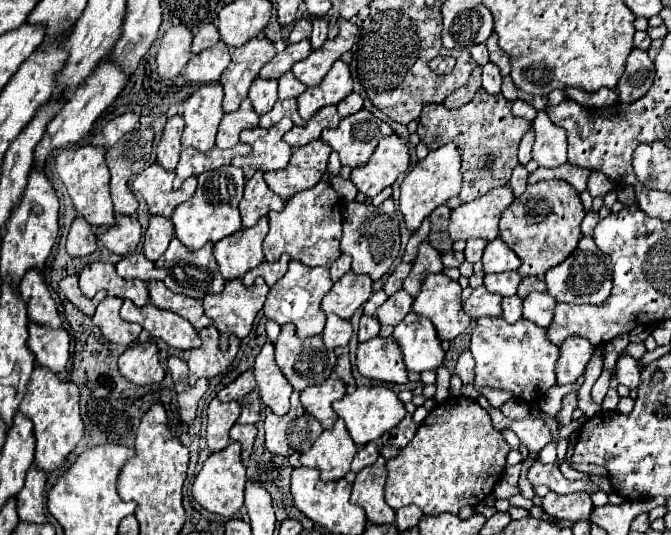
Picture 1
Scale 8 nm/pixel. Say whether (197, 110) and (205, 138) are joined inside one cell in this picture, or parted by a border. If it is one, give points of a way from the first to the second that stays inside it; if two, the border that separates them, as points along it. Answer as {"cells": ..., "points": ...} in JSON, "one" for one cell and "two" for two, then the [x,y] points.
{"cells":"one","points":[[210,121]]}

